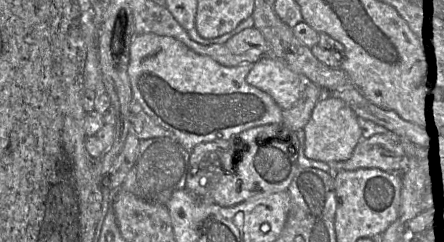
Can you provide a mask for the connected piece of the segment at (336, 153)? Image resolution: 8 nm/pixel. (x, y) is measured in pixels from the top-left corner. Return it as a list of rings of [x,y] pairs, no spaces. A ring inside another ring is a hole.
[[[327,93],[316,103],[303,130],[304,155],[308,159],[326,163],[347,161],[363,138],[360,118],[343,100]]]

